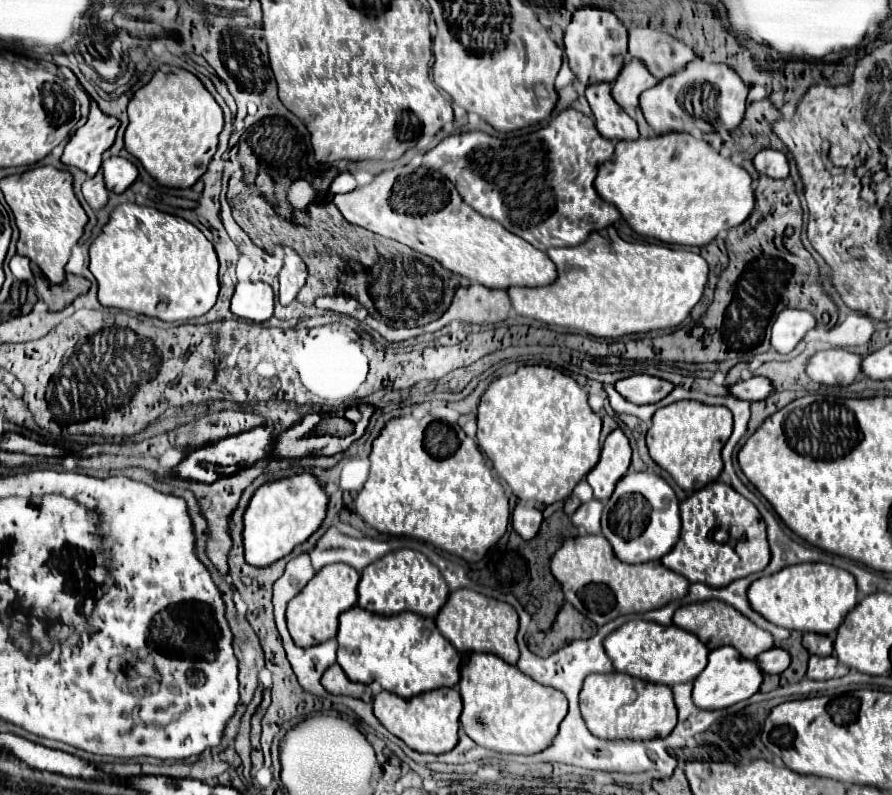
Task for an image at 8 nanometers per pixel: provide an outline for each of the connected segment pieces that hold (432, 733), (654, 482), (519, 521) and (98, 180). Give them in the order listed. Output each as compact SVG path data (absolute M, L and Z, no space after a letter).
M453 687L427 691L425 695L417 695L413 699L401 699L395 693L381 691L373 697L373 711L387 731L419 753L447 753L457 745L461 695Z
M627 473L603 509L603 535L611 543L615 555L625 563L657 561L671 551L679 539L681 519L679 501L669 483L655 473Z
M517 505L513 515L511 515L511 523L513 529L523 537L523 539L533 539L539 533L543 515L539 509L535 507L525 507L525 505Z
M101 171L83 183L83 195L85 195L85 201L91 205L91 209L95 211L107 205L107 189L105 189Z

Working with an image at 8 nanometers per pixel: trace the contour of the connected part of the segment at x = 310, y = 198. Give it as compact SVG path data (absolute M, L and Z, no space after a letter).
M297 179L291 187L289 187L289 203L293 205L293 209L299 211L307 211L307 205L317 201L317 189L313 189L313 185L305 179Z

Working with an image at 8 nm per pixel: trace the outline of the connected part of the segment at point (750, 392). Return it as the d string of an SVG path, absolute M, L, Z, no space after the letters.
M751 377L747 381L739 381L735 385L729 387L731 395L745 399L745 401L763 401L771 391L773 391L773 383L765 377Z

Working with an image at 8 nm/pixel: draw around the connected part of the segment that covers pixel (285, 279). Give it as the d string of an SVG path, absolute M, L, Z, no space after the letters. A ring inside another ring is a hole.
M285 251L283 267L279 271L279 301L281 305L289 305L301 287L305 285L307 267L295 251Z

